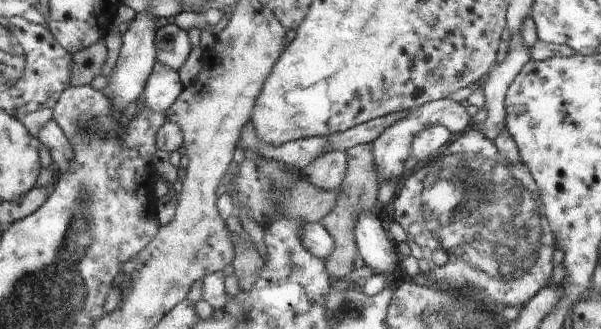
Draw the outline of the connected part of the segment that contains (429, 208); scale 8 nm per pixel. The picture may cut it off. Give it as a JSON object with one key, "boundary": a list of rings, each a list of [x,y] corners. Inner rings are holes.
{"boundary":[[[478,127],[467,130],[465,134],[460,134],[453,138],[447,146],[444,146],[438,151],[435,156],[426,160],[425,165],[418,171],[414,172],[407,180],[404,180],[399,194],[393,204],[393,220],[400,223],[401,228],[407,234],[409,240],[416,242],[423,252],[423,258],[431,264],[431,268],[435,270],[435,278],[439,282],[439,286],[447,288],[447,286],[467,286],[467,288],[475,288],[479,290],[479,294],[483,294],[481,298],[485,298],[483,302],[493,302],[498,304],[501,308],[513,306],[521,308],[529,304],[531,296],[535,296],[542,288],[549,286],[552,283],[551,270],[553,260],[551,254],[555,250],[555,244],[552,241],[547,241],[545,237],[547,234],[551,236],[551,228],[548,224],[547,218],[544,216],[543,202],[540,201],[539,188],[537,183],[533,180],[533,176],[529,172],[527,166],[521,160],[517,164],[507,162],[507,158],[499,152],[498,147],[494,142],[488,139],[484,134],[478,130]]]}

